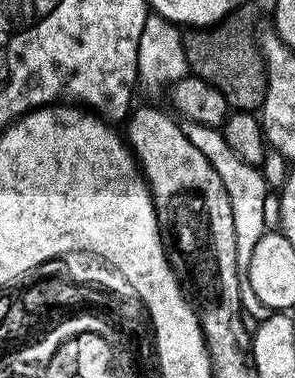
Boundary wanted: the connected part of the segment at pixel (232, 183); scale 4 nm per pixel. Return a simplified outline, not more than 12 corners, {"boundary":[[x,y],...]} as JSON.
{"boundary":[[187,124],[212,163],[240,239],[267,232],[262,169],[244,163],[221,132]]}

